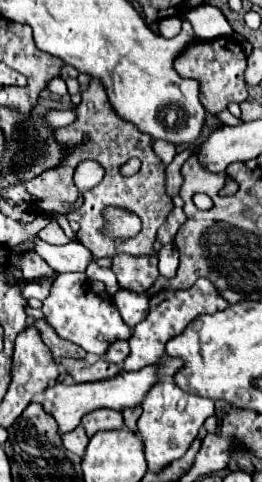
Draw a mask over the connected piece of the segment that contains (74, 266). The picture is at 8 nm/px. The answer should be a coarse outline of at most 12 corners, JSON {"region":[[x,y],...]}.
{"region":[[31,237],[33,249],[57,273],[85,271],[93,253],[79,241],[63,247]]}

